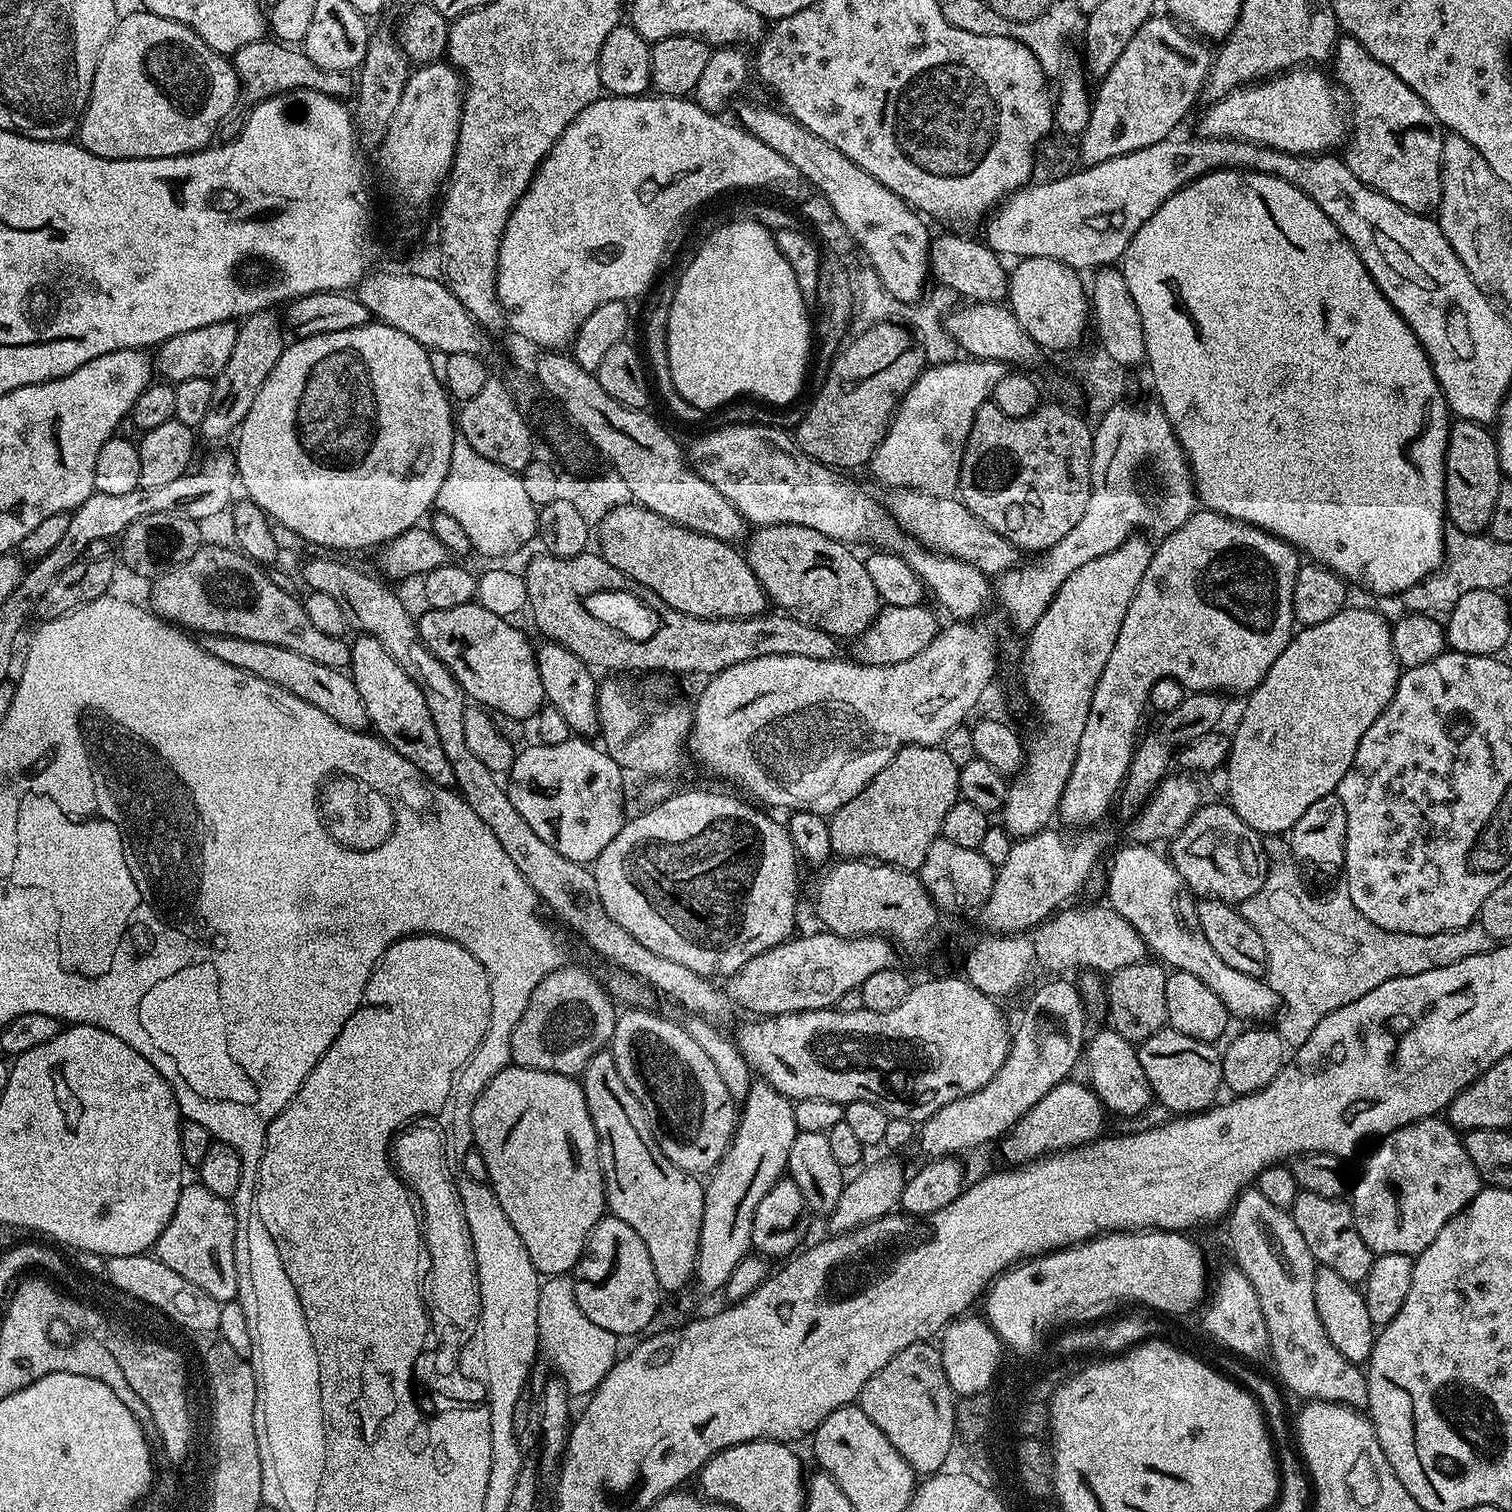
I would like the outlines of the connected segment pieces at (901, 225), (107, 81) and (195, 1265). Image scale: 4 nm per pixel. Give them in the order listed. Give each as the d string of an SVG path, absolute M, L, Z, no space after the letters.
M744 104L740 108L739 123L745 132L754 134L754 138L758 138L758 142L766 142L766 146L770 146L770 150L782 154L782 158L791 162L793 169L799 175L801 172L813 184L812 188L824 196L831 215L833 212L840 219L841 226L860 243L861 250L868 255L868 260L872 263L871 271L878 284L880 280L881 286L884 287L881 289L887 295L899 300L904 306L919 301L925 295L924 275L927 277L930 272L930 235L928 236L927 226L923 224L925 221L913 211L902 197L894 194L886 186L882 186L882 182L878 182L878 178L866 174L866 170L862 170L862 166L850 162L850 158L846 158L846 154L842 154L842 150L830 146L830 142L818 138L818 134L814 134L808 128L803 128L793 116L788 115L787 111L781 110L779 107L776 108L763 108L760 104Z
M135 11L117 19L116 28L98 58L88 104L80 117L78 143L90 154L98 154L104 160L191 156L213 143L216 127L235 110L236 100L238 104L242 96L240 76L231 59L206 46L190 26L153 12Z
M199 1182L185 1183L180 1190L174 1214L156 1239L154 1255L166 1266L178 1270L186 1282L194 1282L210 1298L221 1302L237 1299L234 1246L236 1234L236 1215L231 1203L218 1194L210 1194L206 1186Z

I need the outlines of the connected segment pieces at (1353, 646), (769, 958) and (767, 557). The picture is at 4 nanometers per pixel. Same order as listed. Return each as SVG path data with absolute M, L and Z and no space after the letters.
M1345 606L1338 614L1334 614L1334 618L1326 618L1326 622L1301 627L1293 635L1286 650L1282 650L1282 654L1278 654L1278 662L1274 662L1274 666L1270 666L1266 678L1262 678L1260 685L1247 697L1248 705L1245 706L1244 713L1241 714L1240 721L1236 724L1236 733L1231 733L1230 736L1226 765L1226 773L1228 772L1226 800L1238 814L1238 818L1242 818L1242 822L1246 822L1246 826L1250 826L1258 834L1287 834L1291 832L1294 822L1298 822L1298 818L1302 818L1302 814L1306 814L1306 810L1310 810L1310 806L1314 806L1314 802L1318 802L1318 798L1333 795L1336 787L1342 782L1346 770L1350 770L1350 762L1354 762L1354 754L1358 750L1358 742L1362 738L1362 734L1366 734L1366 730L1370 730L1370 726L1374 726L1374 722L1380 717L1382 710L1386 710L1386 706L1394 698L1394 690L1400 681L1401 671L1398 658L1394 654L1392 624L1382 613L1375 612L1372 608Z
M819 930L813 936L789 938L783 944L776 944L762 954L750 958L740 972L727 977L726 991L737 1009L757 1012L757 1017L781 1016L787 1012L812 1012L816 1008L830 1008L836 1005L838 998L850 990L859 988L870 974L886 970L895 960L897 949L891 939L883 936L839 936L827 930Z
M765 524L763 526L757 527L755 531L753 532L756 532L756 533L753 534L752 541L750 541L748 544L748 552L746 551L746 559L747 559L748 565L750 566L750 570L754 570L754 578L758 578L758 582L764 588L764 595L768 597L769 601L771 601L773 605L777 604L777 606L780 607L777 609L779 609L779 611L783 613L783 615L793 616L798 622L802 622L803 624L809 624L810 626L814 626L815 628L818 628L818 629L824 629L827 632L830 632L832 636L837 637L842 640L844 637L846 638L849 637L849 639L851 639L851 638L855 638L859 636L861 633L865 631L865 629L869 627L869 625L872 624L873 618L876 617L877 613L880 611L882 607L882 601L877 590L874 589L874 582L871 581L870 574L868 574L866 571L863 559L859 555L856 556L853 553L855 551L849 545L843 544L839 540L832 539L828 535L818 534L818 530L810 530L806 526L794 526L793 524Z

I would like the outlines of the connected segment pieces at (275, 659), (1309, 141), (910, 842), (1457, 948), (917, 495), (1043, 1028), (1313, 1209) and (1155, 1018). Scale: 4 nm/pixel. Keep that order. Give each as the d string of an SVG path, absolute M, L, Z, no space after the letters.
M205 635L202 643L206 651L214 654L214 658L222 658L222 662L226 662L230 666L238 666L242 670L246 670L251 676L257 676L274 686L278 686L281 692L294 694L296 700L310 702L312 708L322 710L322 714L334 718L334 722L338 722L338 726L346 726L346 730L354 730L355 732L365 731L369 727L366 706L362 706L362 694L358 694L358 686L354 686L351 675L345 674L341 669L322 666L322 662L302 658L294 650L274 646L270 642L250 642L246 638Z
M1301 66L1243 88L1235 88L1222 99L1207 105L1208 109L1200 120L1199 135L1249 140L1299 156L1328 154L1339 149L1346 140L1346 116L1336 105L1333 81L1316 71L1320 70Z
M908 744L892 759L888 765L865 786L861 792L854 794L850 802L846 802L828 820L830 830L830 846L837 857L850 860L867 858L872 862L890 864L915 873L926 862L926 850L940 836L942 818L946 818L946 810L954 806L960 795L958 778L960 770L950 762L943 747L931 744Z
M1285 860L1278 861L1273 868L1271 865L1262 886L1238 906L1240 913L1251 922L1254 930L1262 934L1262 942L1266 942L1266 983L1278 993L1286 1009L1279 1017L1280 1024L1278 1023L1278 1031L1285 1045L1298 1046L1306 1042L1314 1026L1318 1026L1318 1022L1322 1022L1326 1014L1362 998L1362 994L1370 994L1370 990L1374 990L1374 986L1382 986L1382 982L1390 982L1399 976L1426 974L1426 970L1442 966L1454 966L1462 962L1462 958L1490 952L1494 947L1492 936L1486 934L1486 930L1478 922L1442 934L1402 934L1382 930L1382 926L1376 926L1374 922L1370 922L1370 918L1358 914L1354 902L1350 902L1350 890L1346 886L1334 889L1329 896L1315 896L1300 881L1301 873Z
M896 490L891 495L886 503L887 514L895 520L897 529L901 533L909 532L912 535L909 537L918 542L920 547L940 556L953 556L956 560L974 566L989 578L999 578L1003 572L1009 572L1021 563L1021 549L1002 538L998 530L990 530L990 526L975 516L963 500L951 495L932 496L928 492L915 490Z
M1068 978L1049 979L1052 980L1049 984L1042 985L1029 998L1020 1016L1020 1025L1011 1033L1008 1057L998 1074L994 1074L982 1090L974 1090L974 1094L942 1106L942 1110L919 1125L918 1144L920 1140L925 1157L956 1156L967 1148L999 1141L1034 1105L1042 1102L1054 1086L1073 1075L1072 1067L1079 1060L1081 1063L1086 1048L1086 1013L1079 987L1064 979Z
M1301 1191L1300 1197L1291 1208L1294 1226L1298 1226L1306 1246L1310 1246L1310 1254L1317 1265L1334 1270L1346 1282L1359 1285L1370 1274L1370 1266L1374 1253L1362 1242L1362 1234L1358 1234L1358 1226L1352 1217L1352 1209L1343 1199L1331 1200L1322 1198L1313 1192Z
M1145 958L1137 964L1122 966L1122 970L1111 973L1106 980L1108 1006L1106 1009L1107 1023L1122 1038L1139 1042L1150 1038L1150 1034L1164 1031L1168 1024L1166 1014L1166 982L1169 973L1160 962L1151 964L1151 959Z

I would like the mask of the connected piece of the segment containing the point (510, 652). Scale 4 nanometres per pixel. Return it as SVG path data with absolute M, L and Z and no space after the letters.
M479 602L453 608L428 608L418 616L420 638L426 647L446 665L460 683L465 697L472 696L477 705L492 712L510 714L510 718L528 722L545 707L544 687L540 677L540 663L536 661L536 648L499 611L483 608Z

